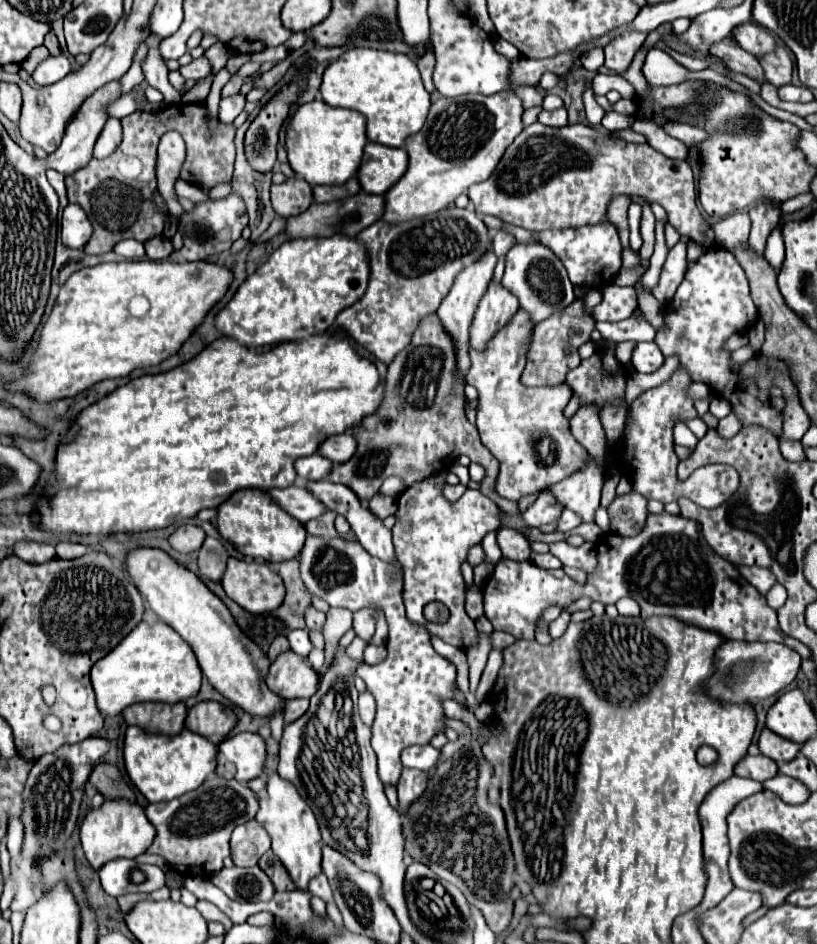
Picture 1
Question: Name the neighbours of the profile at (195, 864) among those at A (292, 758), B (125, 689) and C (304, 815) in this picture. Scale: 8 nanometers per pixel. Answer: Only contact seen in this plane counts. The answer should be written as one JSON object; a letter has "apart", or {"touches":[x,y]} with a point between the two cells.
{"A":"apart","B":"apart","C":{"touches":[257,808]}}

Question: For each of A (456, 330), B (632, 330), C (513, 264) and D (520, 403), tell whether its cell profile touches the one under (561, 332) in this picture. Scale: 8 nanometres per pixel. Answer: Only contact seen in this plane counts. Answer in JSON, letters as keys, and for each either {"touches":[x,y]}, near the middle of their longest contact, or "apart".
{"A":"apart","B":{"touches":[599,331]},"C":{"touches":[544,319]},"D":{"touches":[525,364]}}

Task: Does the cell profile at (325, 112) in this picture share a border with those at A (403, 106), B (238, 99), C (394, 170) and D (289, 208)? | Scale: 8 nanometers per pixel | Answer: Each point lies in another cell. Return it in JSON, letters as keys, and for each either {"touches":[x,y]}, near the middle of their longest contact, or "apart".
{"A":{"touches":[349,109]},"B":"apart","C":{"touches":[361,158]},"D":{"touches":[305,180]}}

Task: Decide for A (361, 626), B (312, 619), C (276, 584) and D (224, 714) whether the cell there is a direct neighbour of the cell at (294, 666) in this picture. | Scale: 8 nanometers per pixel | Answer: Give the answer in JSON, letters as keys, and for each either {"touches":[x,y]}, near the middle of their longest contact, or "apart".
{"A":"apart","B":"apart","C":"apart","D":"apart"}

